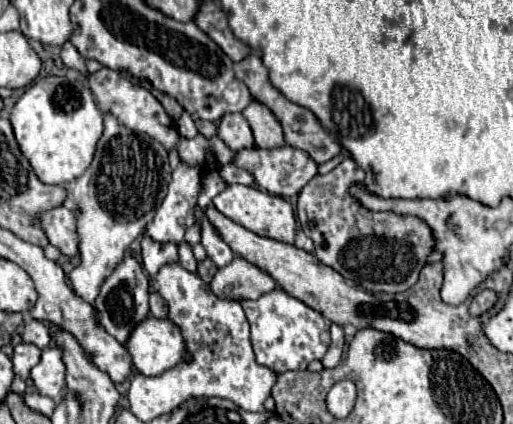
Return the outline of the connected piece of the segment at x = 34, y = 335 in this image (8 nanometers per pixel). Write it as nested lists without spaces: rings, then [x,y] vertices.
[[[32,319],[32,321],[28,321],[28,323],[24,325],[24,329],[22,329],[22,339],[24,339],[26,343],[32,343],[32,345],[44,349],[44,347],[50,345],[52,335],[50,335],[50,329],[48,329],[44,323]]]

